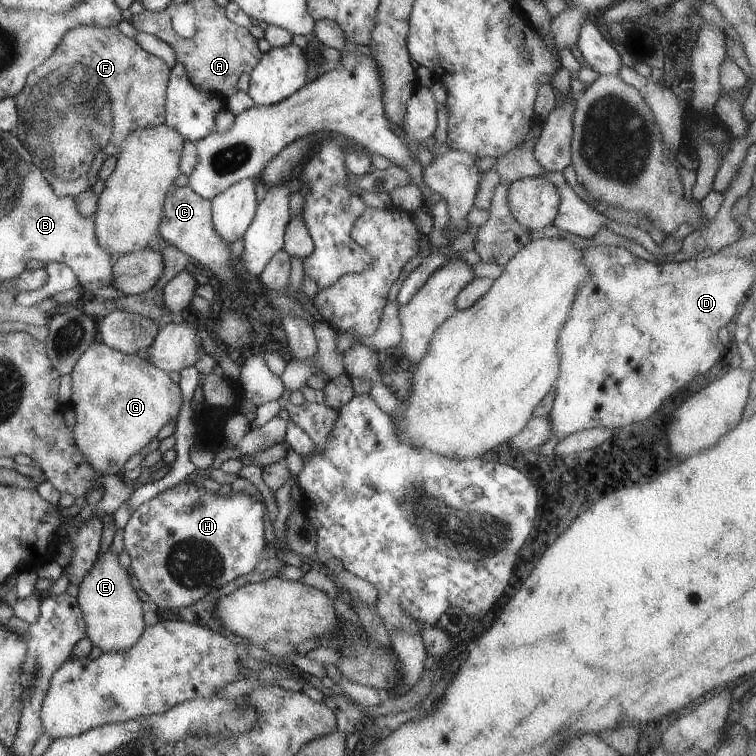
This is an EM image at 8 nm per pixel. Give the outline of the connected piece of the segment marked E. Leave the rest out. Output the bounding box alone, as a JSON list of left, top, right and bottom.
[77,549,146,653]

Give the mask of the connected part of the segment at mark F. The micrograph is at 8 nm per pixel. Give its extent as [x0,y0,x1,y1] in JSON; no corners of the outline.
[13,26,171,196]

